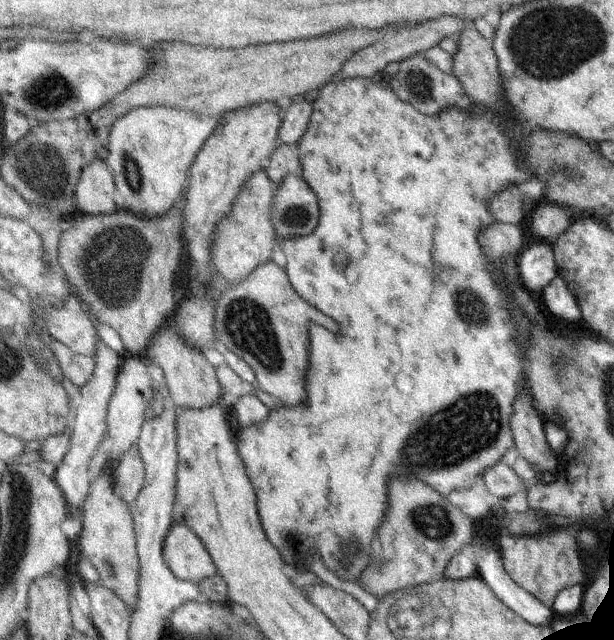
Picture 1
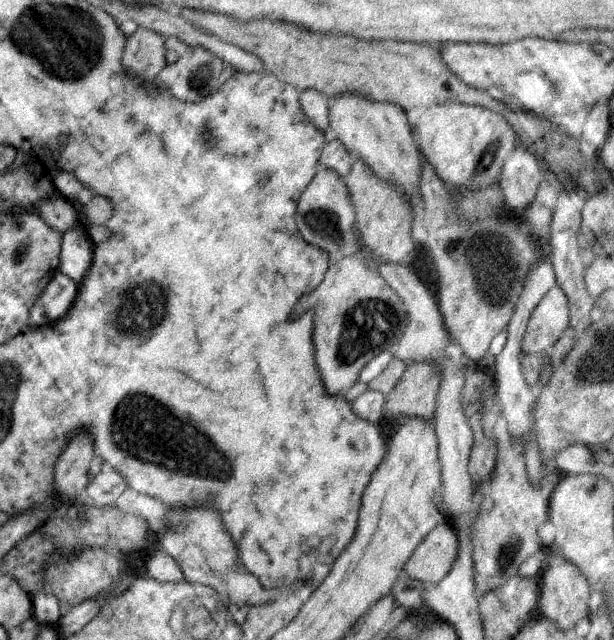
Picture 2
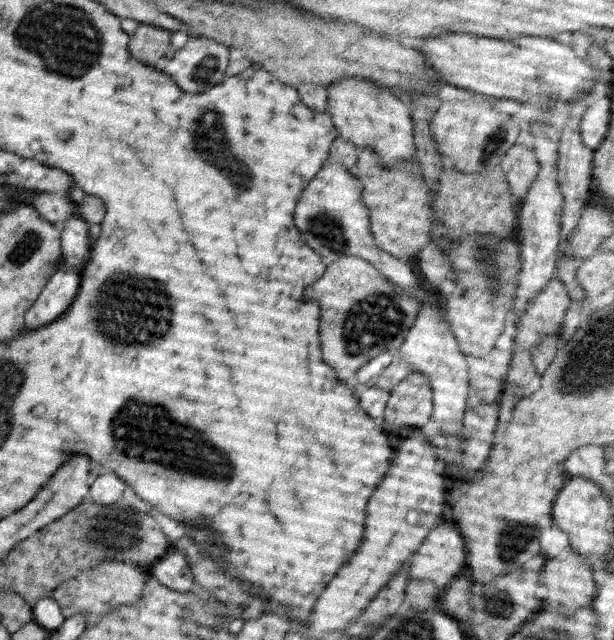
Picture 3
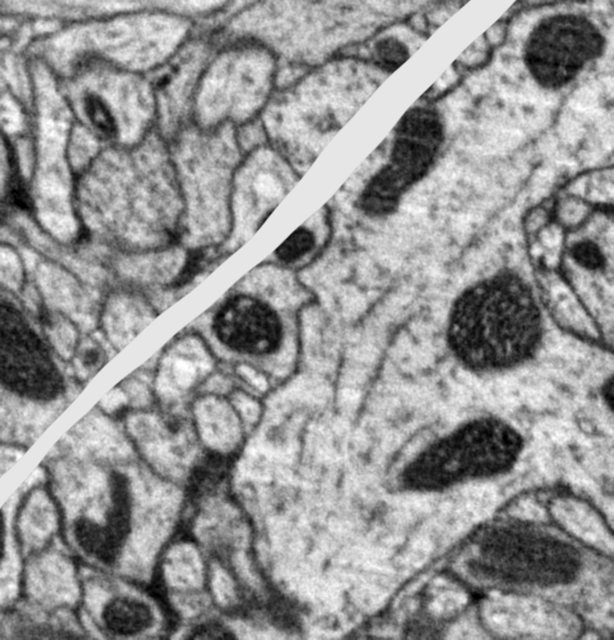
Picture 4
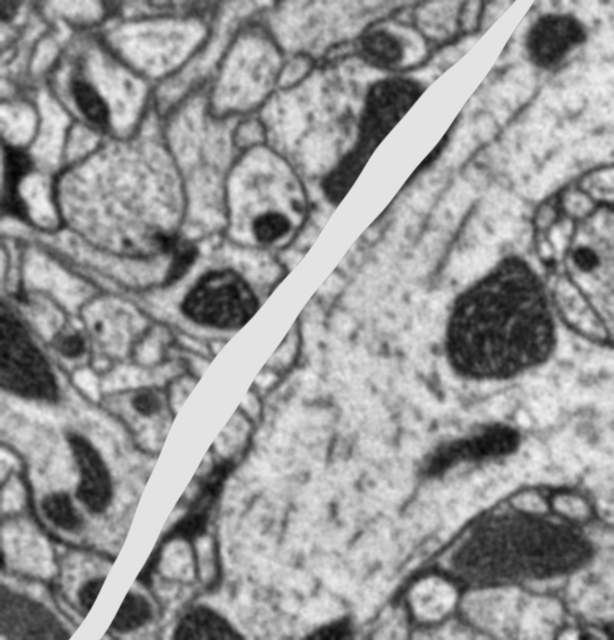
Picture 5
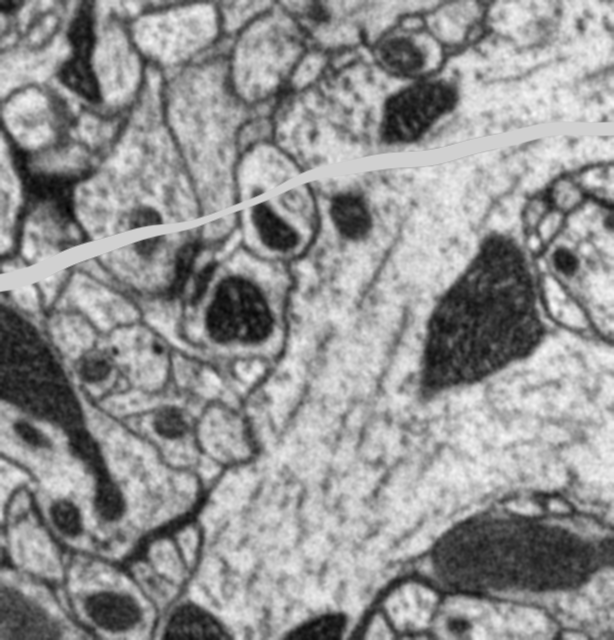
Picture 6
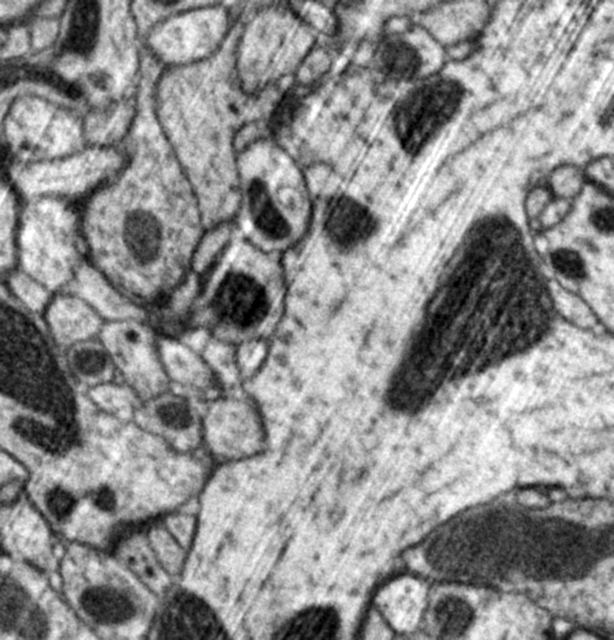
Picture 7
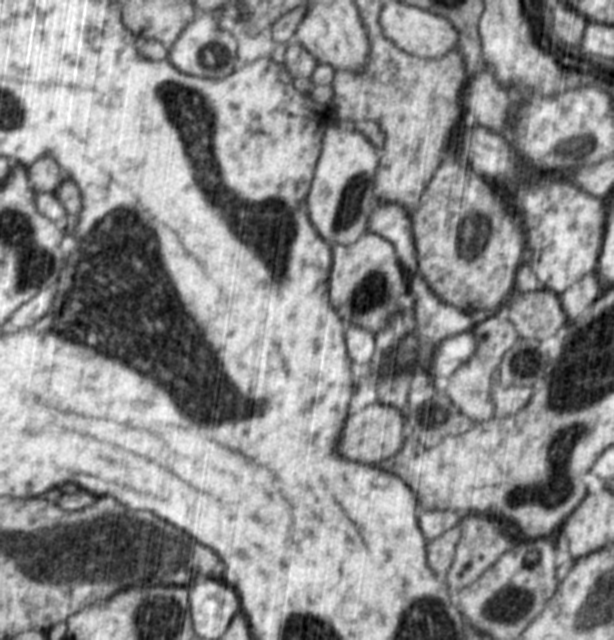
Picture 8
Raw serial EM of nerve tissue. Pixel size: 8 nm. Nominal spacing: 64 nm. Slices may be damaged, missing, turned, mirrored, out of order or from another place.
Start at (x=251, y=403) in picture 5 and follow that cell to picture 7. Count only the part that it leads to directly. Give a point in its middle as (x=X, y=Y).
(x=184, y=365)

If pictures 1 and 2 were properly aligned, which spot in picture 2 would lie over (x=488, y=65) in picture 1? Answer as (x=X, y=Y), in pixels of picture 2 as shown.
(x=125, y=65)

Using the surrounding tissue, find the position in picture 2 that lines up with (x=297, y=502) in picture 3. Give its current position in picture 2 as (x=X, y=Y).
(x=297, y=502)

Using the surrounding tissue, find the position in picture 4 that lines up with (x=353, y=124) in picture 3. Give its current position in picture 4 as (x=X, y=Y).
(x=247, y=111)

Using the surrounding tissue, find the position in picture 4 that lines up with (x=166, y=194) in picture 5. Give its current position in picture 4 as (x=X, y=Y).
(x=170, y=194)

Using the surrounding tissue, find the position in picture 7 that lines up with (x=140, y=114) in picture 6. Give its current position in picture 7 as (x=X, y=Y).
(x=142, y=123)

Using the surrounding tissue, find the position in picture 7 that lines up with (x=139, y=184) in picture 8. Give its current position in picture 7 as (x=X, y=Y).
(x=474, y=184)

